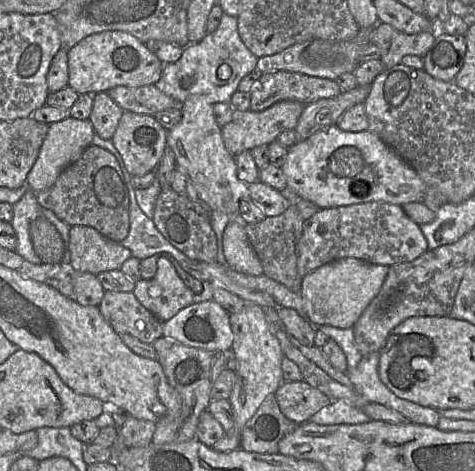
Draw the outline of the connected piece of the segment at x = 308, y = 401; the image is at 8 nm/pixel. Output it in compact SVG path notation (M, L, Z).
M304 381L283 382L274 393L281 412L299 424L310 421L331 399Z

